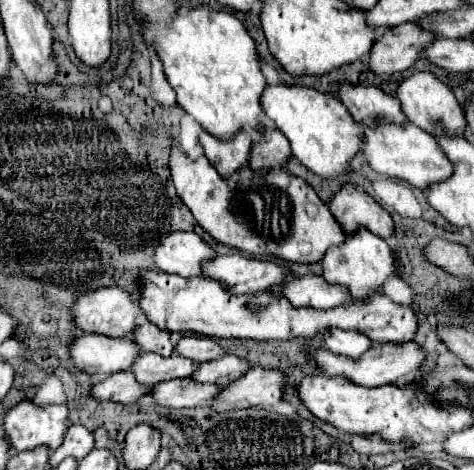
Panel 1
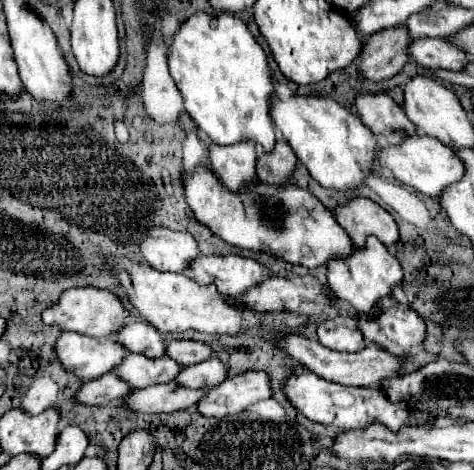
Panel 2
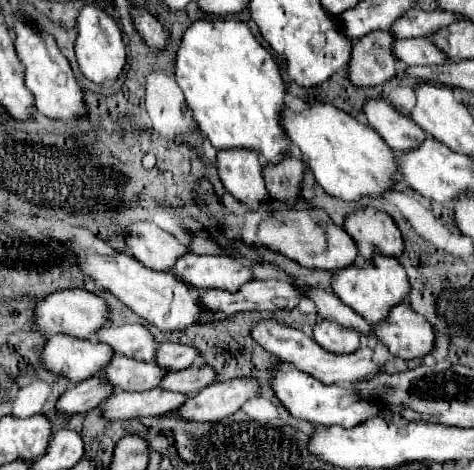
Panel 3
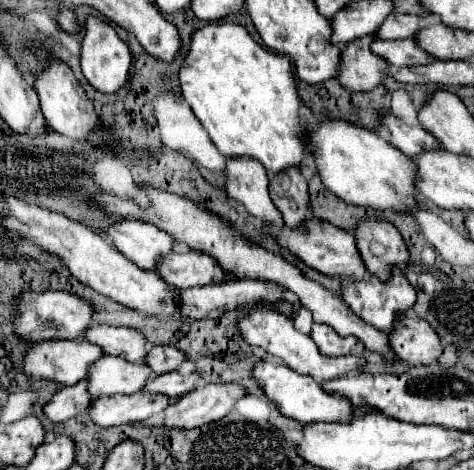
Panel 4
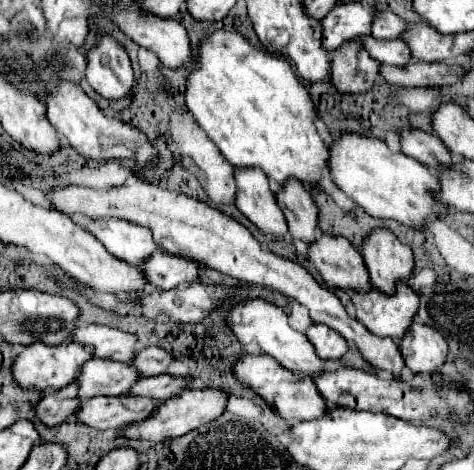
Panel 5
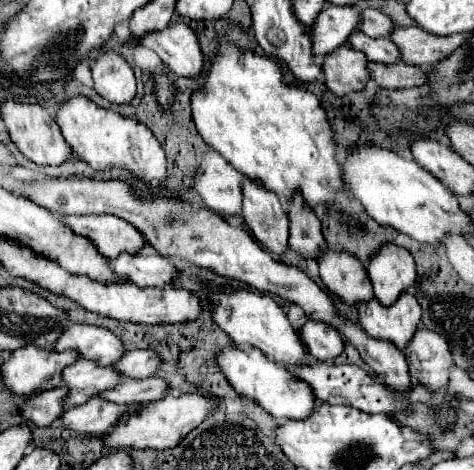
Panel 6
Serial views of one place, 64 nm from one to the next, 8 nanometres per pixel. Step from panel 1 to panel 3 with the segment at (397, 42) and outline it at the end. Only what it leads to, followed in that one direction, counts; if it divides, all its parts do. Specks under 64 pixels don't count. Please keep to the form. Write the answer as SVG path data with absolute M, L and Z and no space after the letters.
M370 32L354 42L348 76L356 86L384 84L396 74L396 56L392 44L398 38L392 32Z

